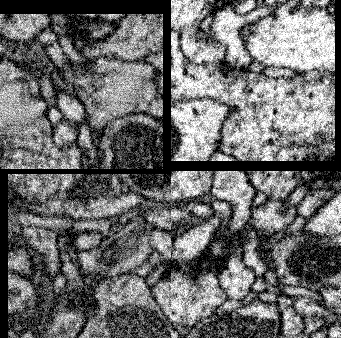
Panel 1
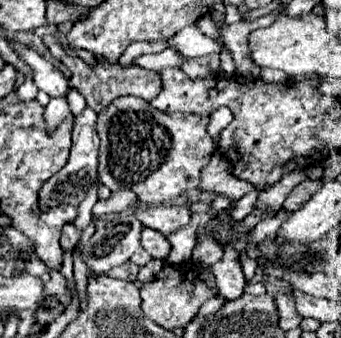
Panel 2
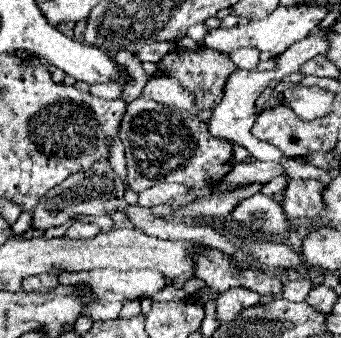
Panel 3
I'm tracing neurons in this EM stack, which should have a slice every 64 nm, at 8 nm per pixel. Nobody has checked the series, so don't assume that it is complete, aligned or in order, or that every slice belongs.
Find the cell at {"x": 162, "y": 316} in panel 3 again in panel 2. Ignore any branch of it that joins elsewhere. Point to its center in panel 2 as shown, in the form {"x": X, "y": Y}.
{"x": 172, "y": 299}

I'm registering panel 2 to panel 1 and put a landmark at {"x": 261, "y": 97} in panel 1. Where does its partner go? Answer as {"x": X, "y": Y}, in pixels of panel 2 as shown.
{"x": 250, "y": 102}

